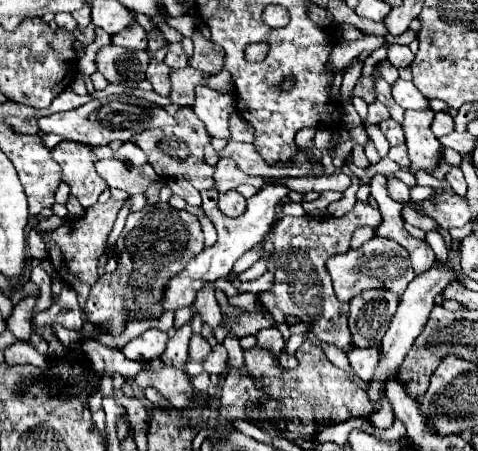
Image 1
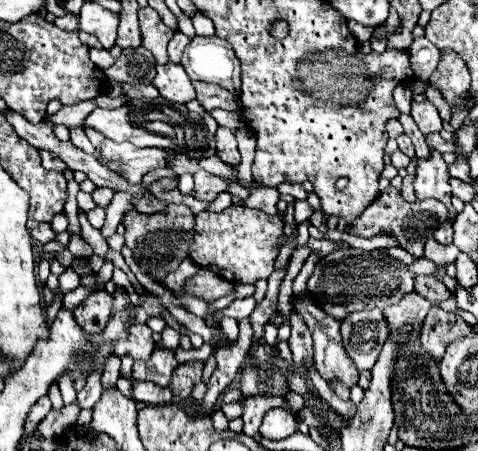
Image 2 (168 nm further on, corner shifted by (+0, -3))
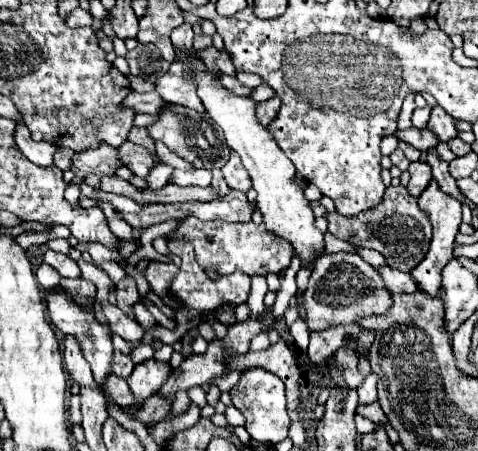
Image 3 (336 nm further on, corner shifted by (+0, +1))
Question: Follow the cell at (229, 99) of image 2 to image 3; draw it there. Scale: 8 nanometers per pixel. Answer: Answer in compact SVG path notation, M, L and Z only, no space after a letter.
M222 76L222 82L220 82L226 90L230 90L232 94L236 94L236 96L248 96L250 94L250 88L246 88L246 86L242 86L236 78L232 78L232 76Z

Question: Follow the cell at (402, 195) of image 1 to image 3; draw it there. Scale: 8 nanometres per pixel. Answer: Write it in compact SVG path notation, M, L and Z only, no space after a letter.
M412 162L408 166L410 172L410 184L408 184L408 192L412 192L412 196L420 196L420 192L428 186L428 180L432 180L432 172L430 166L426 162Z

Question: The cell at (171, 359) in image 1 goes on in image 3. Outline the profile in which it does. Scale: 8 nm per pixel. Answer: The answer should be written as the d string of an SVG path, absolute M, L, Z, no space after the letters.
M146 360L134 368L134 372L128 378L130 390L134 396L140 396L140 400L146 400L152 392L160 390L164 380L172 374L172 366L168 362L160 360Z

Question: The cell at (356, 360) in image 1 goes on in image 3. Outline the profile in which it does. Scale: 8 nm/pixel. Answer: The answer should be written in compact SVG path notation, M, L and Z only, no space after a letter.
M370 372L364 378L362 386L358 386L358 400L360 400L360 404L376 402L376 382L378 382L378 376L374 372Z

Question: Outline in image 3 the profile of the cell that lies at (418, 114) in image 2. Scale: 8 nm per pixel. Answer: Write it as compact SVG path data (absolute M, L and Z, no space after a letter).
M434 106L430 112L430 120L428 120L428 130L432 130L442 142L448 142L450 138L456 136L456 128L454 128L454 118L450 114L446 114L440 106Z

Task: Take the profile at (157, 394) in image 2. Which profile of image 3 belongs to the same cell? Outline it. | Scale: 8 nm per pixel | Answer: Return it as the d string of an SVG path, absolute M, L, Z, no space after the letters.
M116 374L108 378L108 396L112 396L112 400L120 400L120 404L124 404L124 410L136 404L134 394L128 388L128 382L124 378L118 378Z

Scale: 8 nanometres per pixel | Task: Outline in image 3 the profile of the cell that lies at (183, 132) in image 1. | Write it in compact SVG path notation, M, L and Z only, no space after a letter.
M100 142L98 148L88 148L84 152L78 152L72 158L72 172L80 178L86 178L90 174L114 174L118 168L122 168L124 162L118 156L118 148Z

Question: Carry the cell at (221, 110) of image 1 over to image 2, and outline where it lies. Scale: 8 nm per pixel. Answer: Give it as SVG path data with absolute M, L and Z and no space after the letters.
M220 126L216 132L216 144L218 144L218 158L222 162L228 162L232 168L236 168L240 164L240 152L236 148L234 132Z

